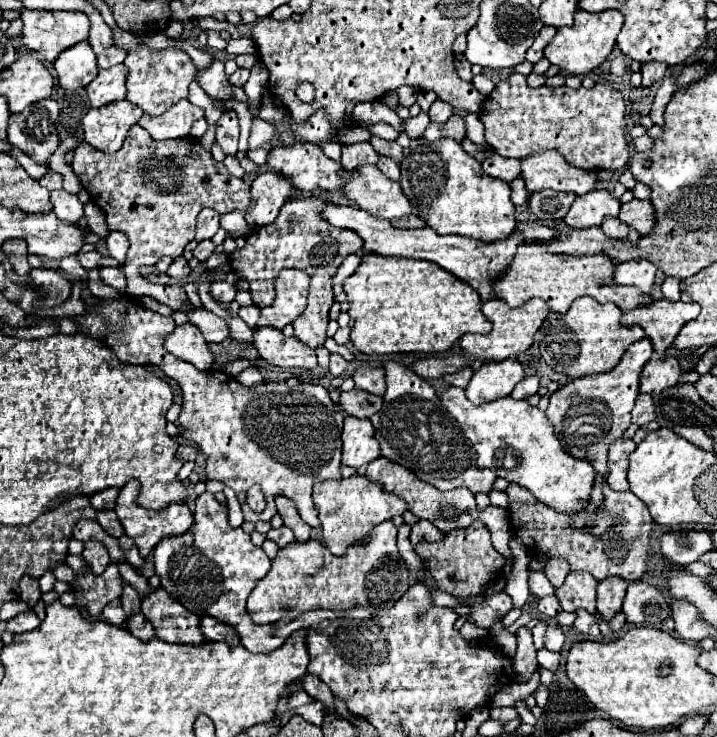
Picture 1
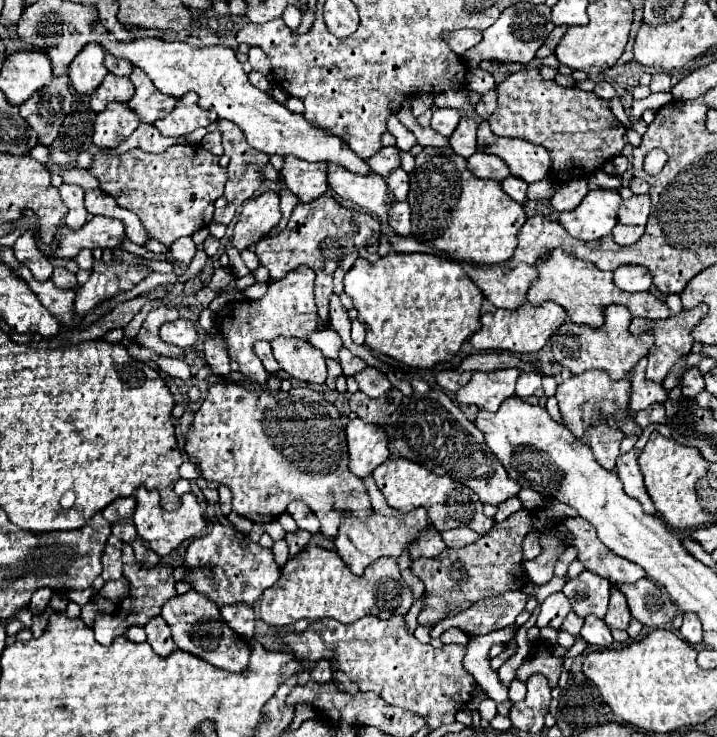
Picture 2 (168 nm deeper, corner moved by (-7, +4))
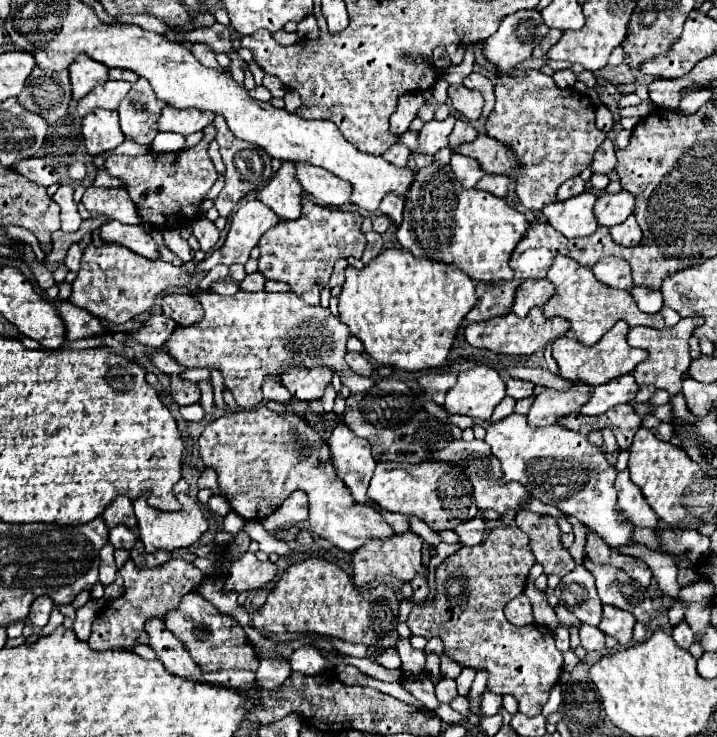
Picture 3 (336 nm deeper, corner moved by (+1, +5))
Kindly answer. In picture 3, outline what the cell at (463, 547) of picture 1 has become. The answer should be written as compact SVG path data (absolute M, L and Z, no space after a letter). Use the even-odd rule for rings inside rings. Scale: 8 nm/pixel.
M501 525L489 531L487 539L479 543L477 547L461 547L453 555L449 555L437 569L435 569L435 597L429 601L413 601L413 587L405 583L401 587L403 599L413 603L413 609L407 619L407 627L413 635L421 637L435 637L439 635L445 643L445 651L451 659L455 659L461 667L475 667L485 669L489 673L487 689L497 695L515 695L519 701L519 711L525 715L537 715L541 713L543 705L549 699L551 687L559 681L561 667L563 667L563 653L555 647L553 633L547 627L539 625L515 627L511 625L505 615L503 607L509 599L523 593L527 583L527 573L531 565L535 563L535 557L529 549L527 535L517 525Z

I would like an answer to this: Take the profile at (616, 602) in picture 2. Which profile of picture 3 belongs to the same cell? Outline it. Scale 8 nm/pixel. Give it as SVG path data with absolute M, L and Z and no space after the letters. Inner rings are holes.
M603 605L603 619L599 623L599 629L605 635L615 637L621 645L631 641L635 617L631 613L625 613L621 609L613 609L613 605Z

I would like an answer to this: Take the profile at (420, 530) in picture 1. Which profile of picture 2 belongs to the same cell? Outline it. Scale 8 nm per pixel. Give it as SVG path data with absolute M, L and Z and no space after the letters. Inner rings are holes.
M455 528L455 530L441 532L441 538L449 548L461 548L461 546L477 542L481 536L469 528Z

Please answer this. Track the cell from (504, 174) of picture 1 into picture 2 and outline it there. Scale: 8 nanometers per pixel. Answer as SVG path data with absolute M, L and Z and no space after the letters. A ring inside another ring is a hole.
M475 152L471 158L467 158L467 168L477 178L497 180L497 182L501 182L503 178L507 178L511 174L509 168L505 166L505 162L501 162L501 158L493 156L493 154L483 154L483 152Z

